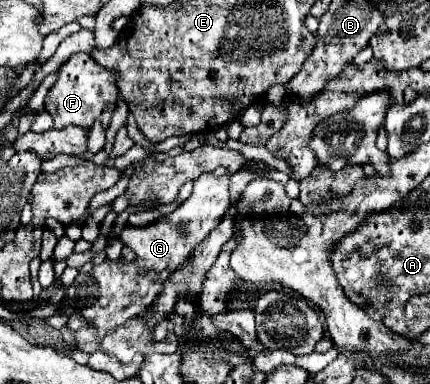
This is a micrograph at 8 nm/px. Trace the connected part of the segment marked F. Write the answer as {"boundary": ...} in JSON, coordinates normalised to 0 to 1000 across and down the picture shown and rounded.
{"boundary":[[[179,135],[179,141],[165,141],[165,151],[151,167],[137,172],[133,214],[114,229],[105,255],[105,286],[119,297],[128,333],[170,323],[193,339],[207,339],[221,313],[230,313],[240,333],[249,333],[258,313],[253,276],[267,276],[272,250],[277,250],[277,234],[267,219],[267,193],[221,167],[221,156],[212,156],[207,141]]]}

